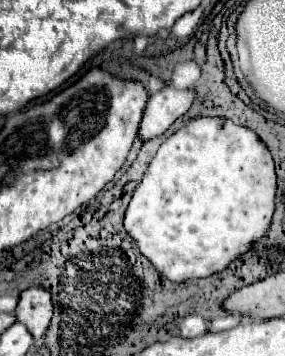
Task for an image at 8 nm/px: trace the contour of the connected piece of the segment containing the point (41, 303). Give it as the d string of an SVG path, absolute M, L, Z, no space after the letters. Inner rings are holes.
M28 288L20 294L16 306L16 320L22 322L38 340L44 336L52 318L52 298L44 288Z

